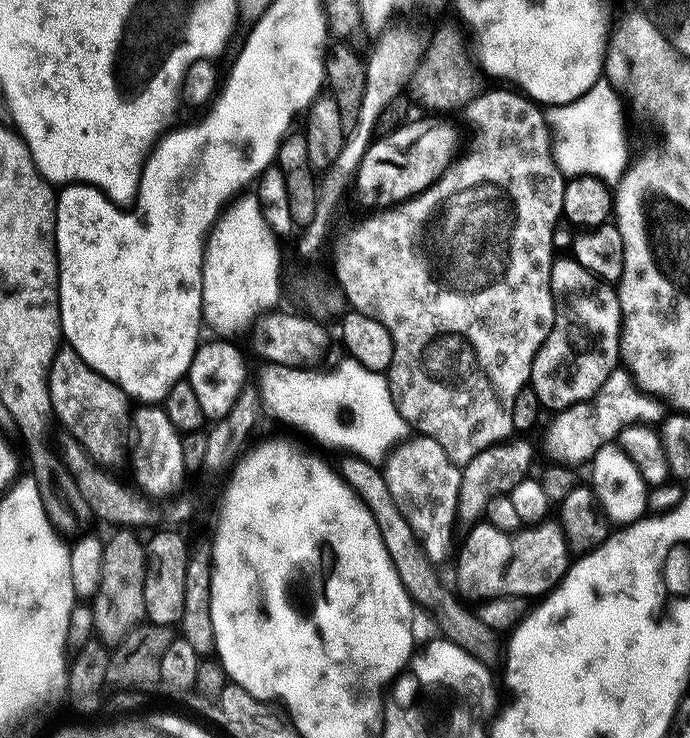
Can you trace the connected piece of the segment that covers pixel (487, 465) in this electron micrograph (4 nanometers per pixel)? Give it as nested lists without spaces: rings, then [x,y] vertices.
[[[514,438],[505,441],[503,444],[495,444],[470,458],[470,462],[463,465],[460,474],[460,489],[458,490],[458,510],[456,511],[457,521],[461,525],[471,526],[487,513],[493,500],[507,497],[518,486],[518,482],[529,479],[532,468],[532,444],[528,438]]]

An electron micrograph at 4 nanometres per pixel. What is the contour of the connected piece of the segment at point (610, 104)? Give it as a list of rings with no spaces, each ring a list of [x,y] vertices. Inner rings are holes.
[[[607,79],[596,81],[586,94],[569,104],[553,104],[547,109],[552,134],[552,156],[565,177],[597,176],[600,180],[619,181],[630,163],[628,140],[624,137],[626,108],[622,97]]]

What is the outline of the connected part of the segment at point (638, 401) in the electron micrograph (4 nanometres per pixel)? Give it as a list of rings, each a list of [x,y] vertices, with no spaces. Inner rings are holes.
[[[617,366],[606,378],[604,385],[599,388],[589,400],[584,400],[581,404],[575,404],[569,408],[559,409],[556,416],[548,424],[548,433],[544,436],[544,448],[548,451],[548,460],[565,466],[577,466],[583,462],[591,461],[593,454],[604,444],[613,443],[619,437],[622,429],[631,424],[646,424],[656,426],[665,419],[666,408],[655,396],[648,395],[632,381],[632,376],[627,368]]]

